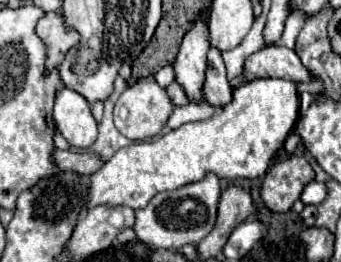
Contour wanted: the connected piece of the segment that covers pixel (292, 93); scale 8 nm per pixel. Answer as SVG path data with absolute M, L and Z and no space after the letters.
M254 79L238 87L232 101L210 119L186 123L152 141L132 143L114 153L90 179L88 207L128 205L140 209L154 195L202 181L206 173L214 173L220 179L264 177L272 157L294 129L298 109L296 83L286 79Z

